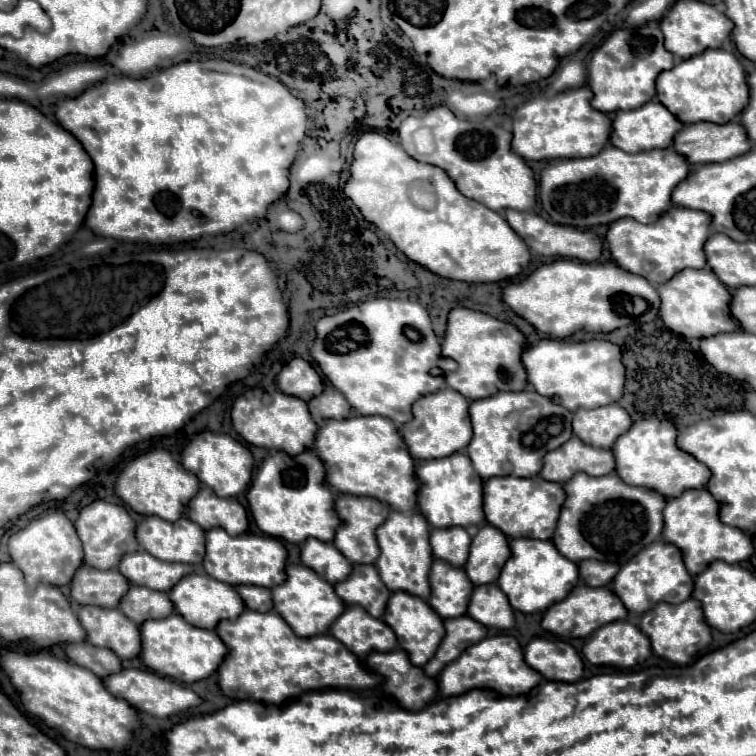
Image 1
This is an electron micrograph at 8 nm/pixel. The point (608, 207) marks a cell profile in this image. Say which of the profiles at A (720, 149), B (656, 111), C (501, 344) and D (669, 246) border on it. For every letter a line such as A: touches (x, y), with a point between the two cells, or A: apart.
A: touches (682, 154)
B: touches (637, 151)
C: apart
D: touches (640, 221)

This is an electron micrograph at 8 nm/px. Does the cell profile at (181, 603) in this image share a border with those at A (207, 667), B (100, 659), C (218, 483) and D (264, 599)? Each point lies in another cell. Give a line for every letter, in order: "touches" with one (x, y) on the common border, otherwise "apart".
A: touches (191, 623)
B: apart
C: apart
D: touches (241, 597)

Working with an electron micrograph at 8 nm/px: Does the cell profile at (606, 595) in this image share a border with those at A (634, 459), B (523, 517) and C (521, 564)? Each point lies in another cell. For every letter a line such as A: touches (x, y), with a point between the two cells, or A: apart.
A: apart
B: apart
C: touches (564, 597)

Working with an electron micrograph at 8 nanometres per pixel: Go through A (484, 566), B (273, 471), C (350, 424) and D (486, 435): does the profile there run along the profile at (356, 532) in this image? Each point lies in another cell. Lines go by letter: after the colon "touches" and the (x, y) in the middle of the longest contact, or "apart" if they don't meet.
A: apart
B: touches (338, 516)
C: touches (366, 495)
D: apart

